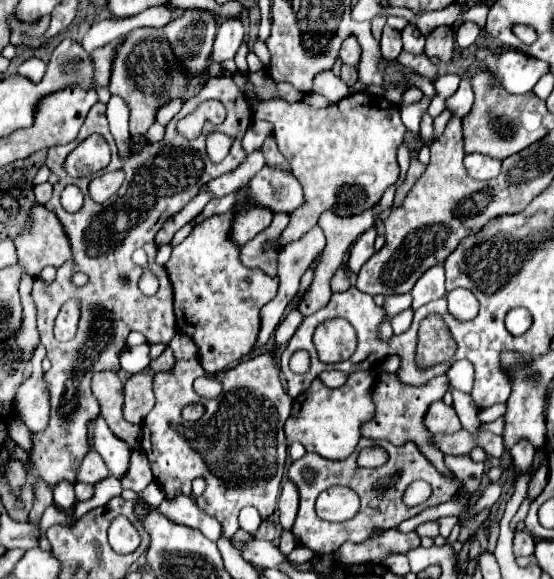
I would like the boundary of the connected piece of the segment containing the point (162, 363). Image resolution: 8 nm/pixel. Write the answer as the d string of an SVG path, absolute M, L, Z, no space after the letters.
M166 348L158 358L154 358L152 362L150 362L150 370L156 374L156 372L170 372L172 368L174 368L174 356L172 356L172 352L170 352L170 348Z

